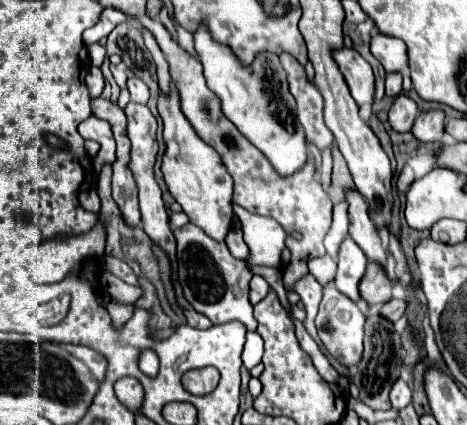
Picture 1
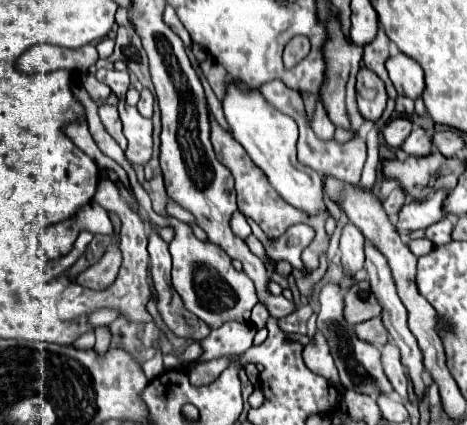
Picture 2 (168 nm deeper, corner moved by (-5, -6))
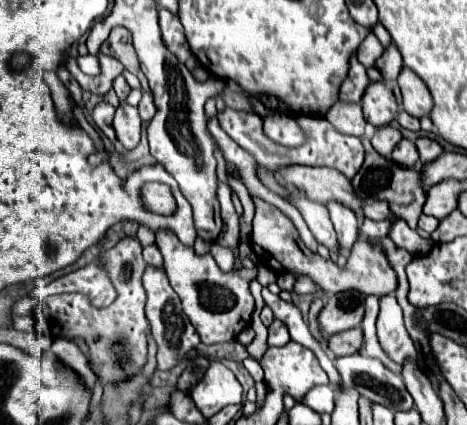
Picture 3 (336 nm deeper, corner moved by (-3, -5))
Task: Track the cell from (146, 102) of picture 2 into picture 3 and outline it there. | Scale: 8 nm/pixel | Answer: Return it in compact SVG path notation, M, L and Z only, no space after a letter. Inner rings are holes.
M144 93L144 95L142 95L142 101L140 101L138 109L140 109L142 121L150 121L150 119L156 115L156 105L154 105L154 99L152 99L150 93Z

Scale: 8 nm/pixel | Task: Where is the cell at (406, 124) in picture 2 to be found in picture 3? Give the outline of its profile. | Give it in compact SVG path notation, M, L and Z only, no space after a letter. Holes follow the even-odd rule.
M380 127L376 129L376 135L372 137L372 147L382 155L382 157L390 157L392 149L396 147L396 143L402 139L400 131L394 127Z

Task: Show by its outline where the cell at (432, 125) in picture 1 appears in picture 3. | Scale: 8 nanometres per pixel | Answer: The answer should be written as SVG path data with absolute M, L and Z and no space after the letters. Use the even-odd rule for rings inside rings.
M402 139L396 149L392 151L390 155L392 161L396 161L396 165L404 165L404 167L414 167L414 163L418 161L418 151L416 151L416 145L408 139Z

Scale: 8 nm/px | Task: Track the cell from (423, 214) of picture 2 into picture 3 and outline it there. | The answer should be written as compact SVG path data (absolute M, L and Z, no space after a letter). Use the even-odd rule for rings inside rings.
M390 215L386 221L372 221L372 219L364 219L360 223L360 237L362 239L382 239L388 235L388 229L392 225L394 215Z

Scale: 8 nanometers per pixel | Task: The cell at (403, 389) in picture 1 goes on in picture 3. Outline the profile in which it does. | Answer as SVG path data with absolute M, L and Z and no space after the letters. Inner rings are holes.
M394 295L380 297L380 315L378 315L378 339L384 351L390 355L392 361L403 364L406 359L419 362L419 352L410 339L404 321L402 321L402 307L398 305Z

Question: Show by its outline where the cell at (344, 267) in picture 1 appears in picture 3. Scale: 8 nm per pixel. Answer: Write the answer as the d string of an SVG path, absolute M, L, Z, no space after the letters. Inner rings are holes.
M336 201L324 203L328 209L328 215L332 217L332 225L338 233L338 241L342 245L342 253L350 255L352 245L358 241L358 219L352 209L346 209L346 205L340 205Z

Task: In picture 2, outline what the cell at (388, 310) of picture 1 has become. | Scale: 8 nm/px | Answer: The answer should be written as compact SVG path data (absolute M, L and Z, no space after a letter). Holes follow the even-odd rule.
M380 316L358 324L356 326L356 334L358 334L360 340L366 340L370 344L374 344L374 342L386 344L388 342L388 334L386 334L386 328L382 326L382 318Z

